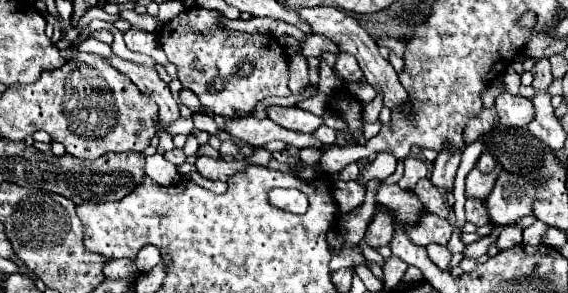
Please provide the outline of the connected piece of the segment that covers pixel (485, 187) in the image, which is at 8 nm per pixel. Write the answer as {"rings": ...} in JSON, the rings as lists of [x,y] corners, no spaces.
{"rings":[[[497,163],[495,169],[491,173],[481,173],[477,167],[471,169],[471,173],[467,175],[467,183],[465,183],[465,195],[471,195],[471,197],[477,197],[477,199],[485,199],[491,189],[493,189],[493,183],[495,179],[499,177],[499,173],[503,171],[503,167]]]}

